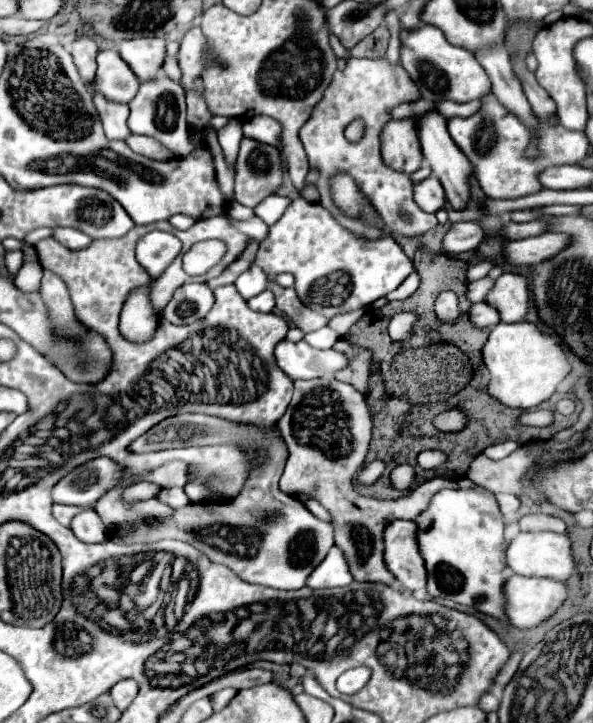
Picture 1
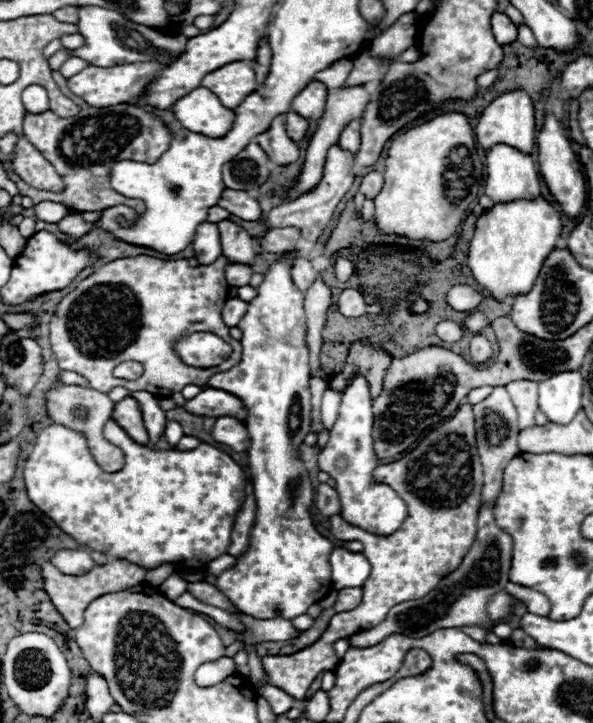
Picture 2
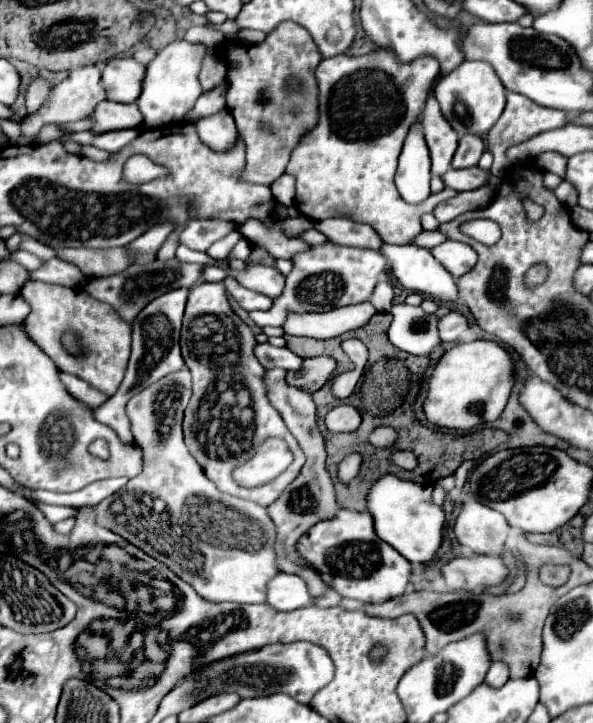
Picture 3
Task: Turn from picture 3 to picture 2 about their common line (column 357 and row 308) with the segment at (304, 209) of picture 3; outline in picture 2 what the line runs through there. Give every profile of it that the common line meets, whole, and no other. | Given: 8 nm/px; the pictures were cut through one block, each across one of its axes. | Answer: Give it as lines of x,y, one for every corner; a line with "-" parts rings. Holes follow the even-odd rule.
134,256
134,258
120,258
100,266
94,274
82,280
72,292
68,292
60,300
50,320
50,344
60,368
86,376
90,380
90,386
102,392
110,392
112,388
122,386
128,388
130,392
146,390
152,396
172,396
174,392
180,392
186,384
206,386
206,380
210,376
238,364
242,352
240,342
228,334
228,326
220,318
222,306
228,300
226,298
228,282
224,278
226,262
228,260
220,256
210,266
192,268
188,260
158,260
152,256
-
192,330
206,330
222,336
222,340
226,340
232,346
232,358
214,368
186,368
186,364
182,364
180,358
174,354
172,340
-
126,360
136,360
144,366
144,374
138,380
122,380
112,376
112,370

